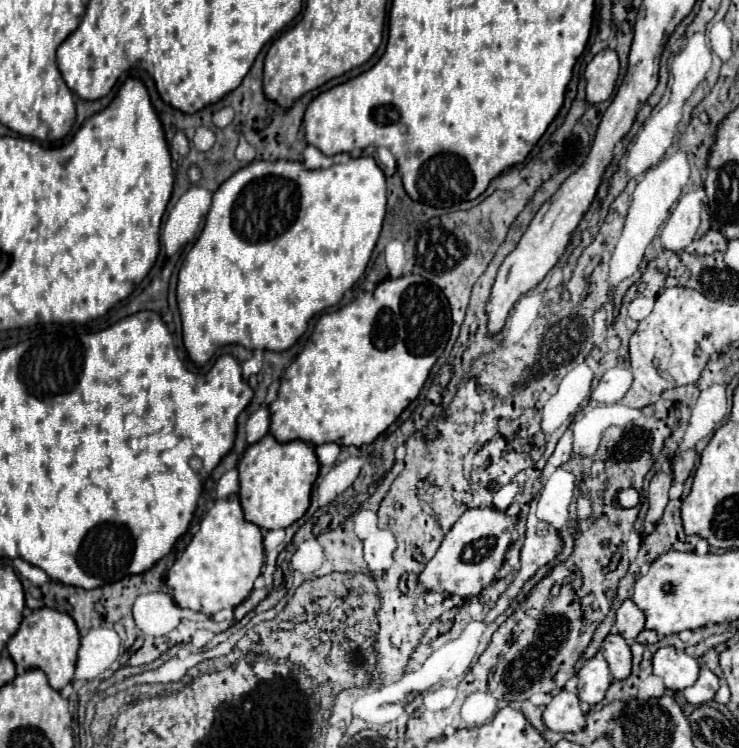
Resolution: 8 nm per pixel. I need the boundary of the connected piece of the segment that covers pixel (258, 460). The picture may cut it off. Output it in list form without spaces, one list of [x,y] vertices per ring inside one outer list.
[[[266,434],[260,442],[250,444],[238,464],[240,472],[240,502],[248,522],[264,528],[288,528],[300,520],[310,508],[310,496],[318,478],[320,462],[314,454],[314,446],[304,440],[278,442],[272,434]]]

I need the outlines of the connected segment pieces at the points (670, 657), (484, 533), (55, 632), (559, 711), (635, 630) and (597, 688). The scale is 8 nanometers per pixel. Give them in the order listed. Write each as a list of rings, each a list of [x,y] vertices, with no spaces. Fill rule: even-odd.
[[[672,646],[660,648],[654,654],[652,664],[654,664],[654,674],[660,676],[666,688],[672,692],[682,692],[684,688],[692,686],[700,674],[700,664],[696,662],[696,658]]]
[[[492,506],[466,510],[444,538],[436,556],[422,570],[420,584],[426,586],[428,590],[436,590],[436,592],[446,590],[462,598],[472,598],[480,594],[486,586],[490,586],[496,580],[504,564],[506,550],[512,544],[514,528],[516,528],[516,520],[508,516],[504,510]]]
[[[40,608],[26,614],[18,632],[6,644],[6,650],[14,660],[18,672],[38,668],[48,676],[48,682],[54,690],[62,690],[74,678],[78,646],[80,646],[80,634],[74,620],[68,614],[56,612],[52,608]]]
[[[560,690],[544,710],[544,724],[552,732],[582,732],[586,728],[586,714],[580,710],[578,696]]]
[[[626,600],[618,612],[616,612],[616,624],[614,624],[616,632],[620,636],[624,636],[626,640],[634,640],[644,628],[646,628],[646,618],[644,618],[644,612],[632,602],[632,600]]]
[[[590,658],[578,670],[578,696],[582,702],[588,702],[590,706],[600,704],[604,700],[610,684],[612,684],[612,676],[606,660]]]

